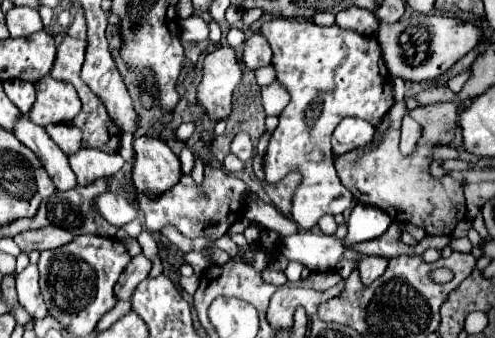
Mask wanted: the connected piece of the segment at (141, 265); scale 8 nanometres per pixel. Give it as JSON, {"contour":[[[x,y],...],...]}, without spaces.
{"contour":[[[145,255],[133,257],[133,261],[127,265],[127,269],[123,271],[119,281],[117,281],[117,287],[115,287],[117,301],[129,301],[135,287],[147,279],[149,271],[151,271],[151,261]]]}

